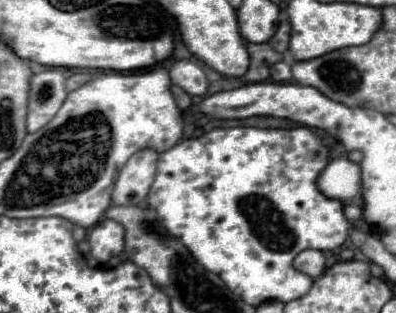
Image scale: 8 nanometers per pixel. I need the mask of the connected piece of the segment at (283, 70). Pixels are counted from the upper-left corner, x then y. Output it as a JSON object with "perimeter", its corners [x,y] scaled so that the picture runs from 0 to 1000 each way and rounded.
{"perimeter":[[[702,198],[692,204],[692,217],[682,217],[682,249],[692,262],[727,262],[737,249],[732,236],[732,211],[722,198]]]}

